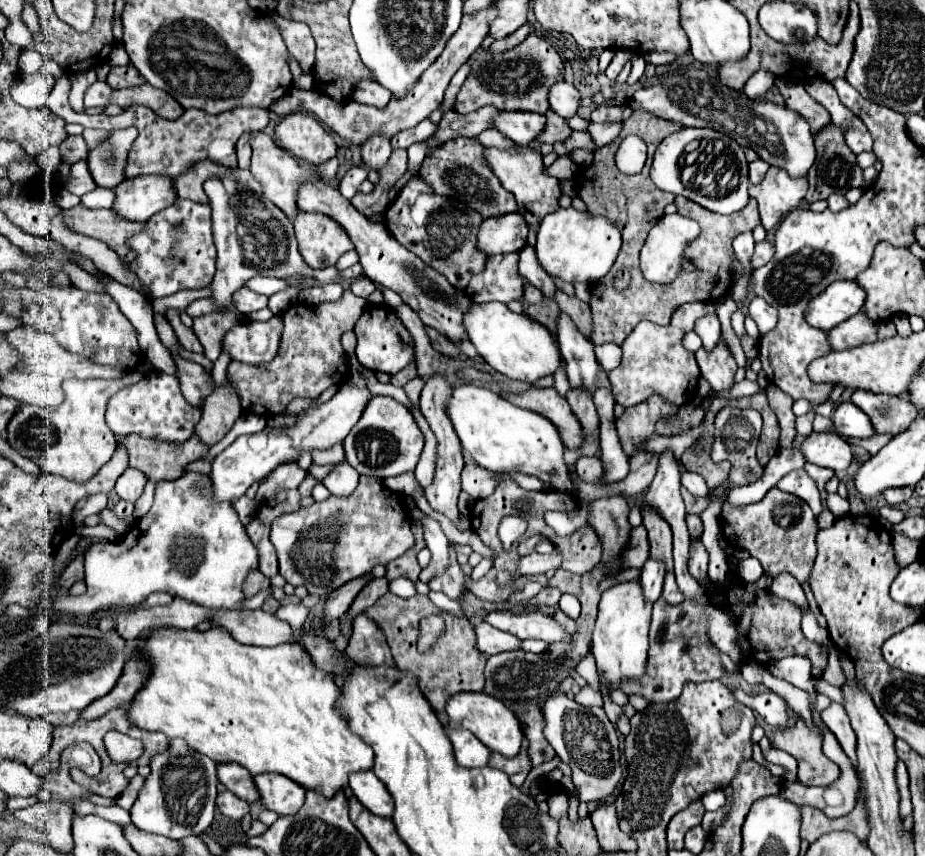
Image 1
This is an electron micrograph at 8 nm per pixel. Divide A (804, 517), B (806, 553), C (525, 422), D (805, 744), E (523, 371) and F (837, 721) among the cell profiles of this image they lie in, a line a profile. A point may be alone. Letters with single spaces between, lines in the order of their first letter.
A B
C
D
E
F

